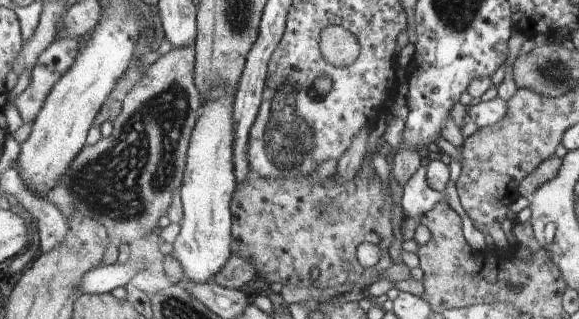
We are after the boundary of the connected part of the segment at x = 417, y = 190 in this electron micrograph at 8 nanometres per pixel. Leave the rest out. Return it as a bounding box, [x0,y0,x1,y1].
[401,165,446,219]

